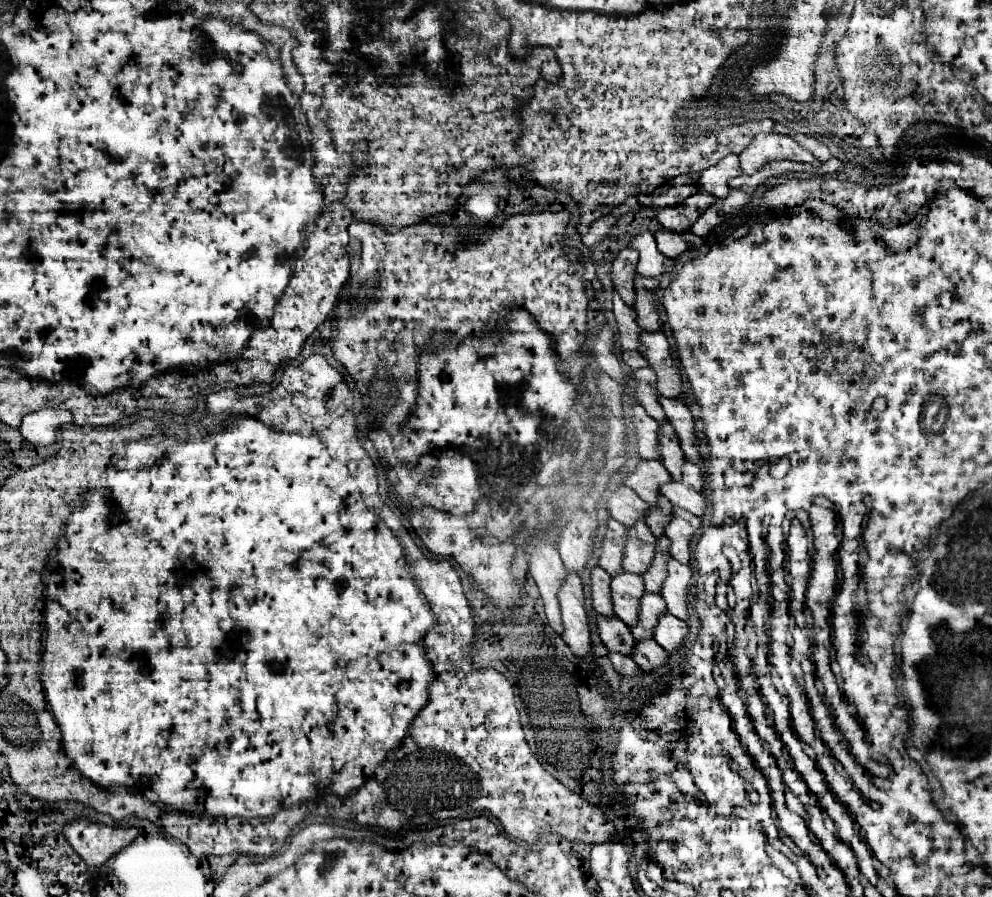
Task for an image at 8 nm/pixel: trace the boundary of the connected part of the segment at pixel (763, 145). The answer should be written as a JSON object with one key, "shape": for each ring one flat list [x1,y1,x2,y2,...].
{"shape":[[776,134,756,136,754,142,740,154,742,172,748,176,772,160,796,160,796,162,808,162,812,166,820,164,790,136,776,136]]}

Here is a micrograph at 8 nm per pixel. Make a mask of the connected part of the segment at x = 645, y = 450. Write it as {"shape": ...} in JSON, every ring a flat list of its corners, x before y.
{"shape":[[632,406,632,422,636,428,636,446,638,454,644,460,660,460,660,450,656,448,656,436,658,436,658,422,650,418,642,406]]}

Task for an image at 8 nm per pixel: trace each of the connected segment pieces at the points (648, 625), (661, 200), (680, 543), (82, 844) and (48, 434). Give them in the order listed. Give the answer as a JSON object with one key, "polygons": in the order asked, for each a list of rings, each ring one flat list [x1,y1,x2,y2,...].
{"polygons":[[[644,594,642,596,642,606,640,606,640,620,638,626,632,628,632,636,636,640,648,640,652,638,652,628,656,628,656,616,660,612,668,612,664,598,660,594]],[[684,174,674,180,670,180,670,186,664,186,664,194,640,194,638,200,642,206,654,206,654,208,666,208,666,206,678,206,688,196,696,194,698,188,694,186,696,174]],[[674,508,674,518,666,528,666,536,672,540,670,556,680,564,690,564,690,542,702,528,702,520,682,508]],[[76,818,64,826,64,836,76,854,92,868,106,864,110,856,132,844,136,828,112,828,88,818]],[[42,408,38,412,24,416,20,432,34,446,42,446,42,444,54,444,56,432,68,424,72,424,72,414,68,410]]]}

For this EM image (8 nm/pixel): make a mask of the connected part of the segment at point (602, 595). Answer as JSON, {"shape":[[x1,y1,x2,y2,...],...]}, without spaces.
{"shape":[[596,566,592,570,592,606,604,618,614,616,612,600,610,600,612,598,610,580,612,580,612,576,606,570,602,570,600,566]]}

